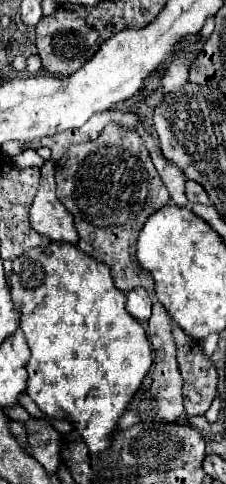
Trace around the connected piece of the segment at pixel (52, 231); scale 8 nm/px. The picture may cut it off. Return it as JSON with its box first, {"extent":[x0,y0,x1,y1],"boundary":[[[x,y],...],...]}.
{"extent":[31,161,79,243],"boundary":[[[45,161],[41,167],[41,185],[31,203],[31,227],[41,235],[47,235],[51,241],[77,243],[79,235],[75,233],[75,225],[71,221],[71,213],[63,209],[55,195],[55,165],[53,161]]]}

